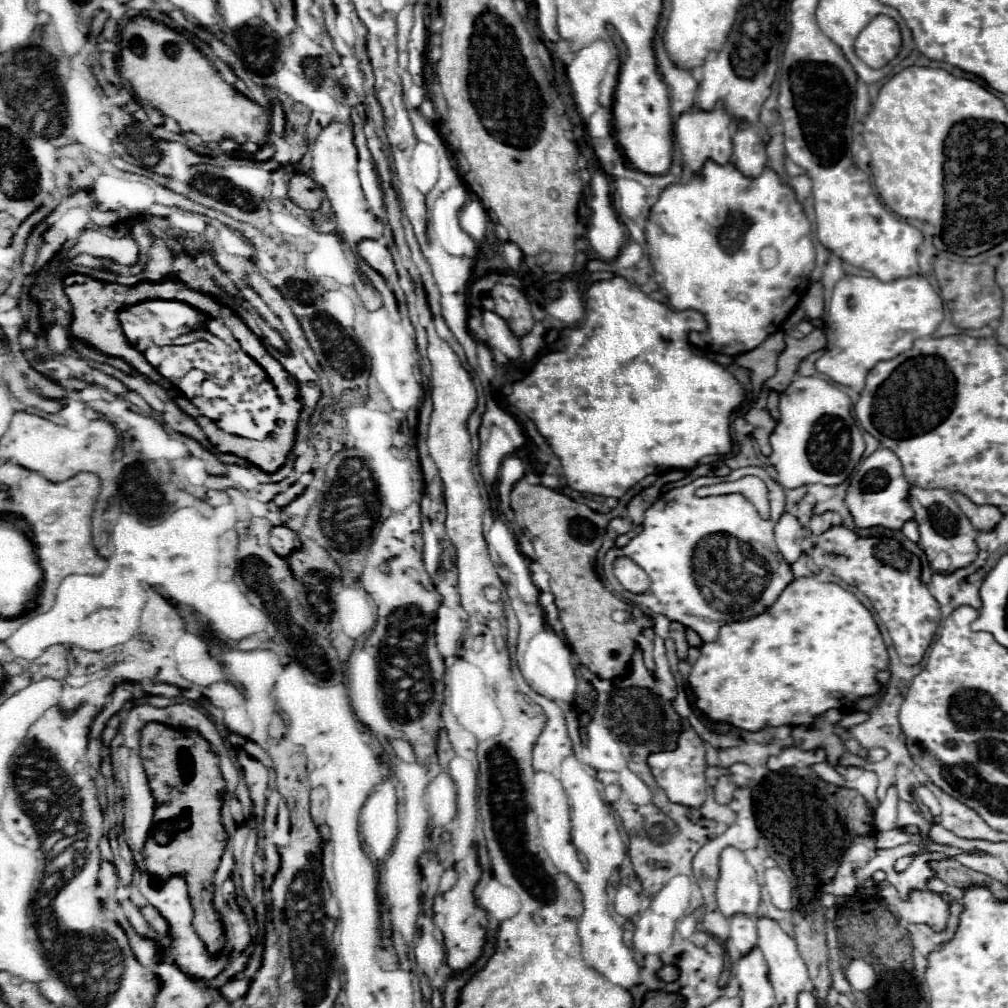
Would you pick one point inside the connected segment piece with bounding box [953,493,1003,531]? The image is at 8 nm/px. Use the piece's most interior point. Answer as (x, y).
(983, 517)

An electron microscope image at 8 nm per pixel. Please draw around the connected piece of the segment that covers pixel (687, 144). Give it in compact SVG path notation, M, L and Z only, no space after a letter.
M717 103L713 111L701 111L701 109L689 109L685 113L681 113L675 121L675 141L683 153L683 163L697 173L701 169L701 165L705 163L705 159L713 159L717 163L727 163L731 159L731 151L733 151L733 143L731 143L731 135L733 135L733 119L727 113L723 103Z

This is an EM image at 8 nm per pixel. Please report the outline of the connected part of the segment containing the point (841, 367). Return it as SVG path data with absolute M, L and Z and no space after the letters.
M845 275L833 289L829 303L829 317L825 325L827 347L817 359L817 371L839 385L863 389L865 375L885 359L909 351L913 341L935 333L943 319L943 303L929 281L921 275L901 277L889 283L877 277Z

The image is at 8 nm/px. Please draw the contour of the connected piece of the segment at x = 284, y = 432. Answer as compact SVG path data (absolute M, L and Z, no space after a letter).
M179 405L179 407L197 421L197 425L205 431L205 435L209 437L209 441L213 443L213 447L217 451L243 457L265 473L277 471L285 463L287 453L293 447L295 435L293 435L291 425L285 427L285 429L273 431L263 441L255 441L255 439L245 439L245 437L237 437L237 435L229 435L229 433L221 431L213 421L203 417L199 413L199 409L193 407L193 405Z

